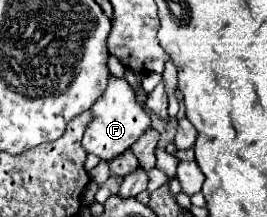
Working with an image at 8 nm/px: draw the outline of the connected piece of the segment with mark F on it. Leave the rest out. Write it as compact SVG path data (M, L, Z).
M110 76L106 92L92 106L92 114L94 114L94 120L86 128L82 146L88 154L96 154L100 160L106 160L106 162L110 162L116 156L130 150L132 144L150 128L150 116L136 102L134 92L124 78L112 78Z

